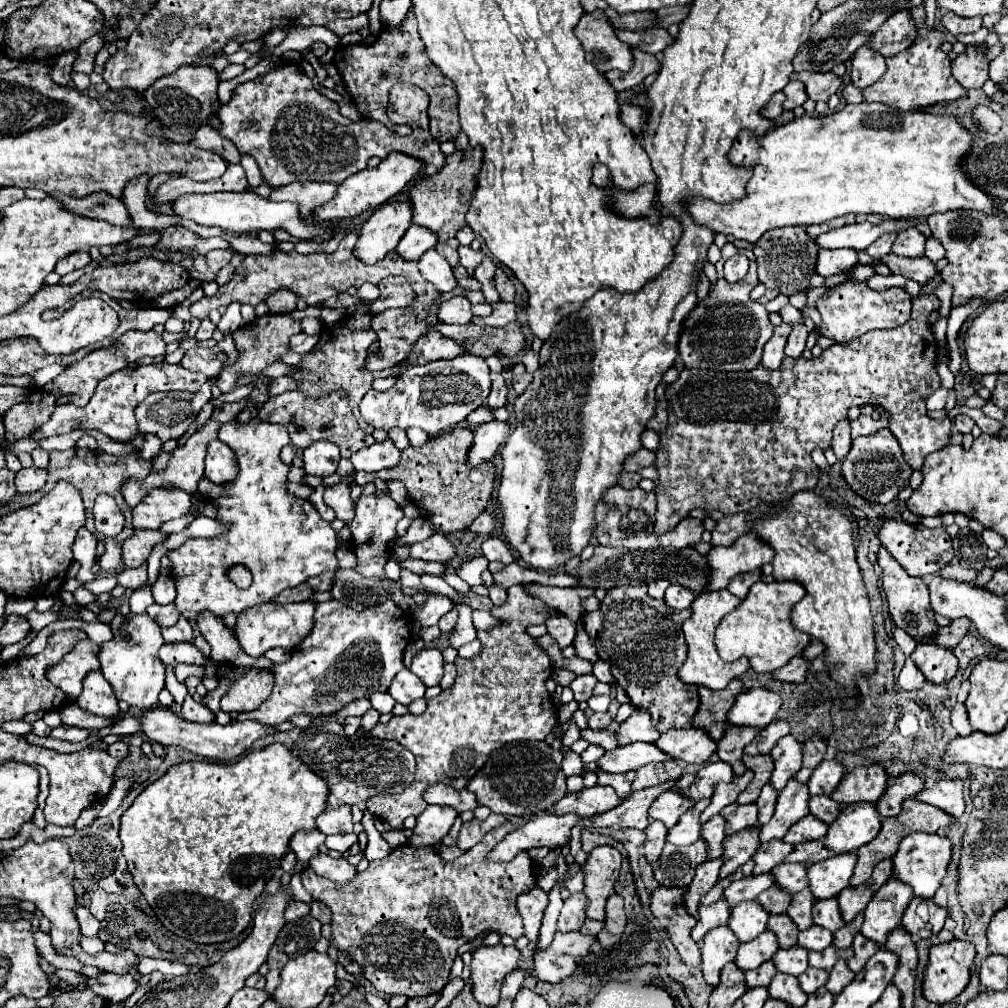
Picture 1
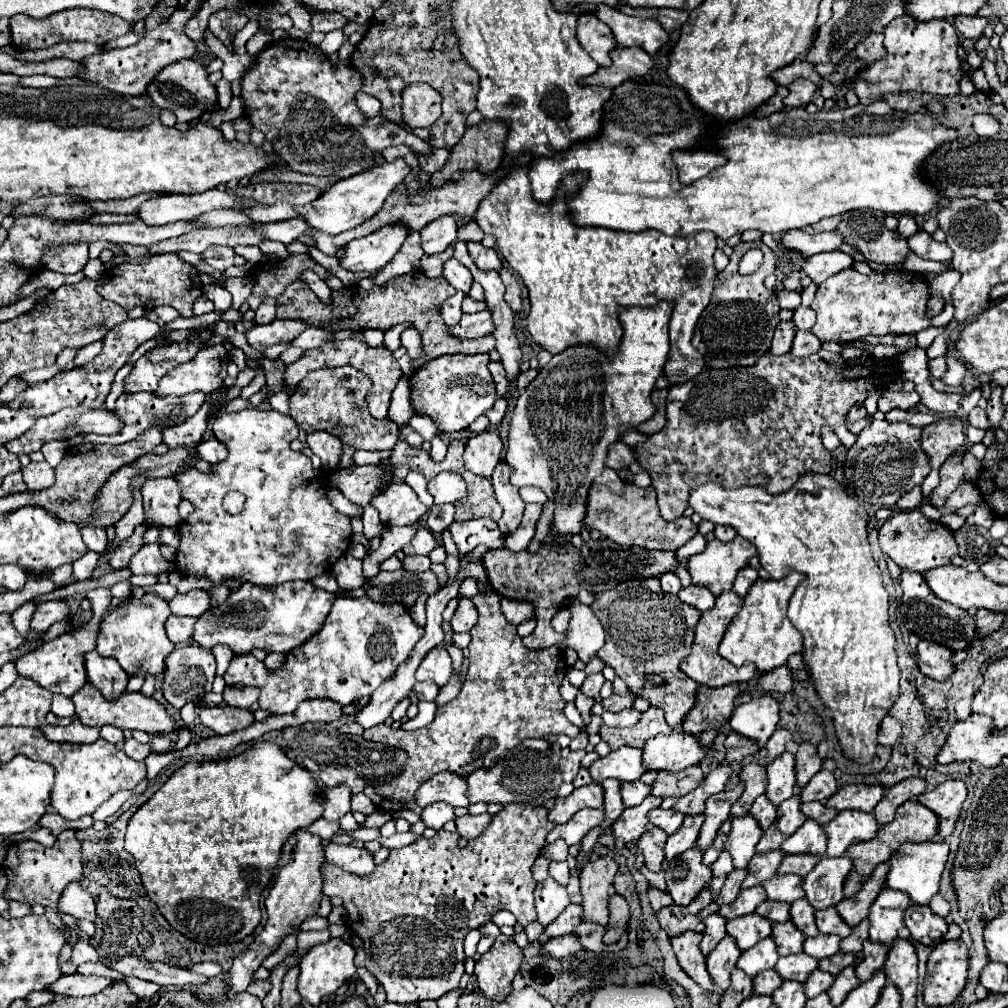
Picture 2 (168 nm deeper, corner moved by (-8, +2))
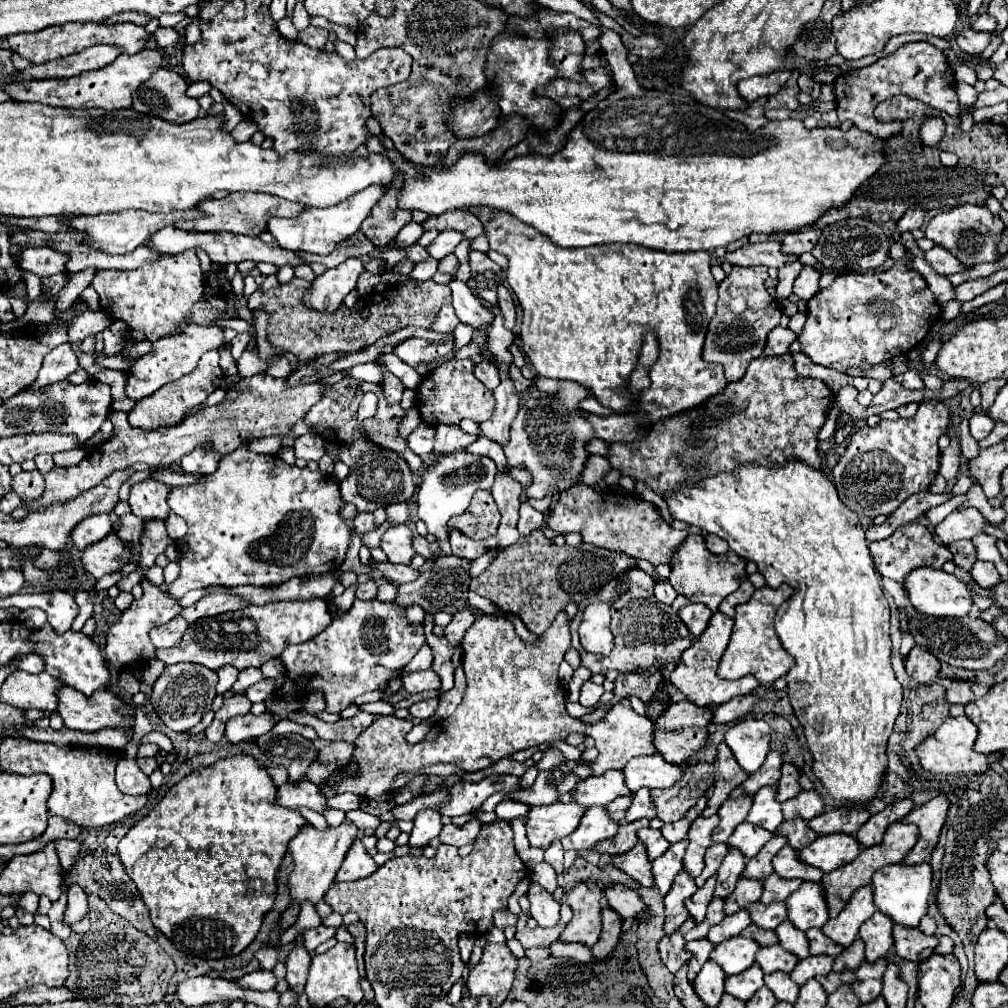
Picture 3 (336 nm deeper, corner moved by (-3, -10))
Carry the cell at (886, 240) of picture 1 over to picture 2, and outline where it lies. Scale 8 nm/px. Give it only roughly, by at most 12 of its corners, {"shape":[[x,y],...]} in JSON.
{"shape":[[913,216],[899,218],[899,232],[903,238],[913,236],[919,226]]}

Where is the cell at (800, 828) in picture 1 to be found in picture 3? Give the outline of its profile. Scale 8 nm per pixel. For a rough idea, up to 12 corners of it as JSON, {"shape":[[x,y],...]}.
{"shape":[[784,846],[772,860],[782,878],[818,882],[822,870]]}

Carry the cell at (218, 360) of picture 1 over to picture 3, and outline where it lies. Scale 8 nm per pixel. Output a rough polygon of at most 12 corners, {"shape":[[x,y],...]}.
{"shape":[[218,352],[136,402],[142,430],[178,424],[220,386]]}

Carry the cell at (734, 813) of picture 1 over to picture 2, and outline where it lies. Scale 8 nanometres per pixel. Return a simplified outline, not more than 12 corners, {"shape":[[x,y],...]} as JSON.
{"shape":[[749,814],[733,818],[725,842],[735,868],[747,868],[763,830]]}

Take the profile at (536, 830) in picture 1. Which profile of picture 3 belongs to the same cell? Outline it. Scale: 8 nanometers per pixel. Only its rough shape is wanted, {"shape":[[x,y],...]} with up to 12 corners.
{"shape":[[604,806],[586,810],[580,826],[562,838],[564,850],[582,852],[618,832]]}

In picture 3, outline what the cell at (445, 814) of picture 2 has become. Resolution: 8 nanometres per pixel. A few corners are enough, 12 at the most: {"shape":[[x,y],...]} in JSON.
{"shape":[[438,812],[414,818],[410,846],[420,848],[442,830]]}

